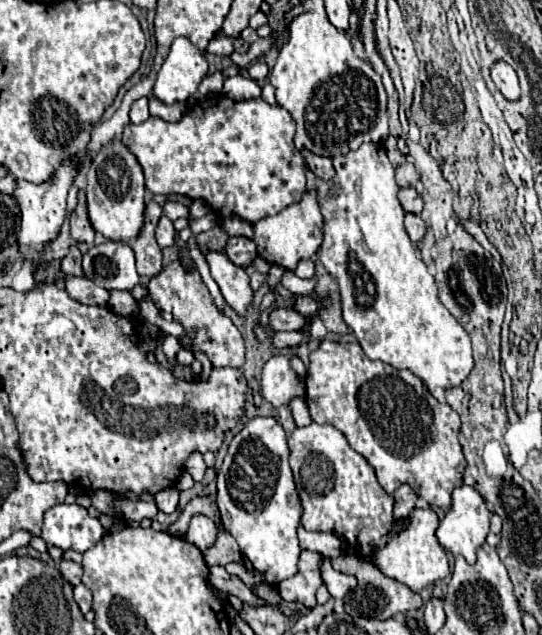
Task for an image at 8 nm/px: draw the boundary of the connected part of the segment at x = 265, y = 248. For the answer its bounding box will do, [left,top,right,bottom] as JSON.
[254,192,322,270]

